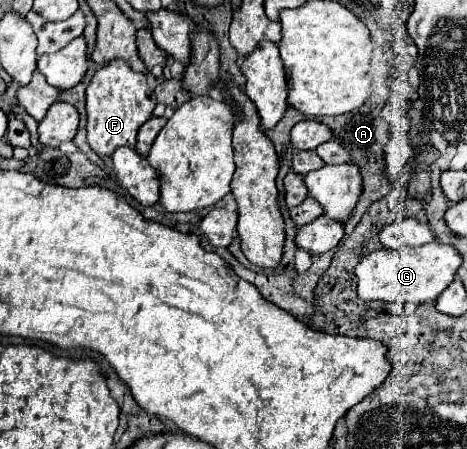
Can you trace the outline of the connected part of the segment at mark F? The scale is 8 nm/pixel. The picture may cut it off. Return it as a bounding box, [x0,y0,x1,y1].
[86,62,158,160]

